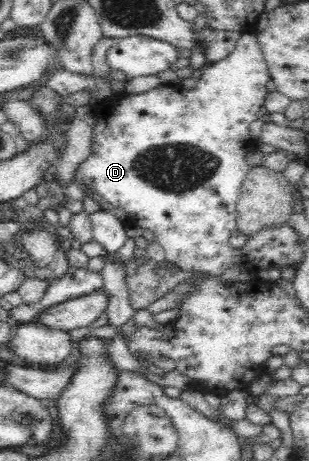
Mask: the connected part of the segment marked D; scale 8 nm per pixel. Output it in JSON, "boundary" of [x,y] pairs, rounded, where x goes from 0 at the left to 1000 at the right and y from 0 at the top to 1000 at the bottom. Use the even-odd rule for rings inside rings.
{"boundary":[[[822,69],[786,72],[770,85],[764,104],[744,119],[699,137],[673,137],[650,152],[654,163],[638,171],[625,193],[595,193],[589,184],[518,182],[505,191],[453,204],[398,202],[382,208],[359,208],[327,230],[304,232],[304,289],[298,289],[294,330],[243,367],[236,393],[291,406],[282,412],[285,419],[311,414],[317,423],[337,430],[343,440],[385,449],[421,471],[437,471],[440,490],[460,497],[485,497],[502,510],[498,523],[518,536],[528,536],[537,547],[537,568],[570,575],[595,590],[654,590],[712,599],[735,584],[764,577],[780,566],[777,542],[754,538],[738,527],[738,516],[751,510],[751,501],[767,497],[767,436],[780,421],[786,393],[812,364],[790,347],[796,345],[796,332],[803,332],[803,319],[790,315],[809,310],[809,267],[828,262],[835,245],[854,239],[848,228],[858,221],[858,210],[871,204],[867,195],[861,195],[861,180],[877,167]]]}

